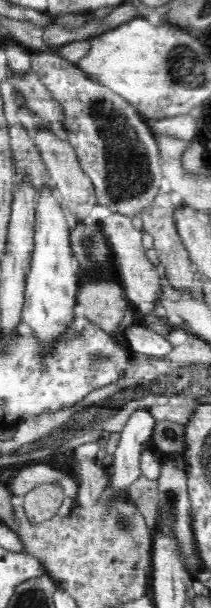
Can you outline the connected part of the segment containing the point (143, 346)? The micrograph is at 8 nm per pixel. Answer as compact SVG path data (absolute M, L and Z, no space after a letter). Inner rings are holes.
M127 323L124 328L124 335L126 335L125 342L130 343L130 350L134 353L162 357L170 354L173 348L166 337L162 337L144 325Z

